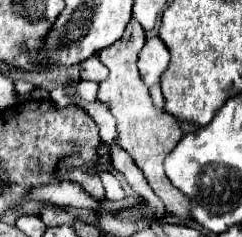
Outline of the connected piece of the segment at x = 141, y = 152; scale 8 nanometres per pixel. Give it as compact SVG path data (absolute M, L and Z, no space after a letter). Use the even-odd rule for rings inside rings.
M131 21L125 29L123 37L117 43L97 51L97 57L101 59L101 63L109 69L109 77L99 85L99 99L109 103L109 109L111 109L113 117L117 119L119 145L131 155L135 165L143 171L143 175L149 181L155 195L163 201L165 211L187 221L187 219L191 219L189 217L191 201L189 201L189 197L185 197L185 193L181 193L169 181L169 177L165 175L165 169L163 169L165 157L175 149L177 141L181 141L183 131L181 131L181 123L173 115L169 115L163 109L157 109L153 105L153 101L149 97L149 89L139 77L137 55L143 45L145 45L145 31L137 21Z

